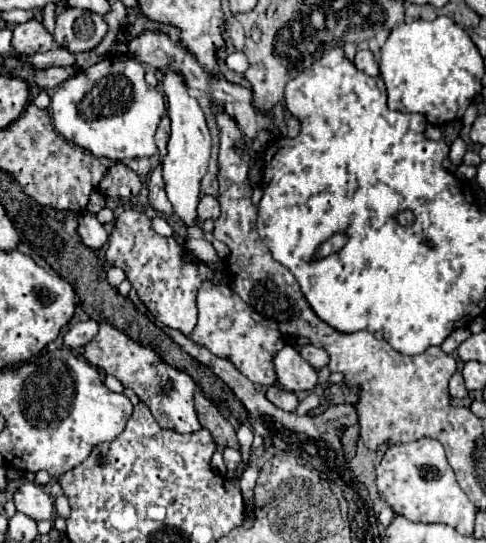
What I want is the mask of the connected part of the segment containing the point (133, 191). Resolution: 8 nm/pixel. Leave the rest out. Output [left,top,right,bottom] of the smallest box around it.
[98,162,142,198]

